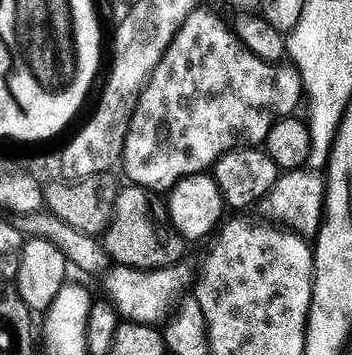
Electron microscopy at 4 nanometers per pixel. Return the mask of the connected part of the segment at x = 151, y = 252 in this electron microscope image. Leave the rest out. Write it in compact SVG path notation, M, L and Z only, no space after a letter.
M127 185L116 197L115 215L101 242L107 254L121 267L135 267L138 271L160 271L166 267L177 267L184 262L183 254L189 247L171 223L171 212L162 198L153 198L152 192L143 187Z

